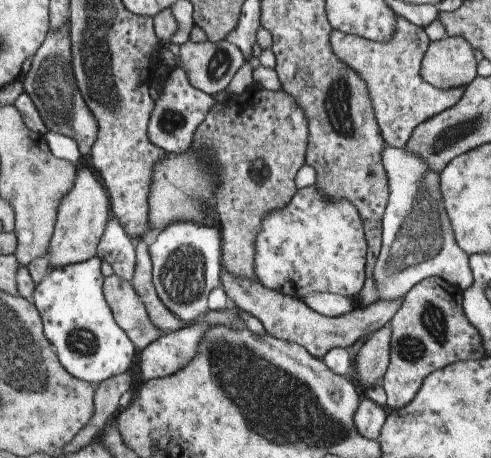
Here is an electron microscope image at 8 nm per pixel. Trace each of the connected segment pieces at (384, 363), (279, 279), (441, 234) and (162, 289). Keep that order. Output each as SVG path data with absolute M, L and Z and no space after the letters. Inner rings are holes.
M382 328L369 334L355 356L355 372L352 378L360 391L372 387L384 376L390 362L391 328Z
M312 185L298 189L283 209L268 213L262 222L255 242L255 275L261 285L299 299L308 293L354 296L362 290L367 240L351 202L330 201Z
M386 145L382 149L381 159L389 177L389 197L381 222L381 249L372 269L378 299L382 301L402 299L413 286L428 277L440 277L452 287L468 290L474 282L469 265L470 256L456 244L439 191L440 173L431 171L420 157L416 157L405 148L395 149Z
M177 220L167 224L149 239L149 255L153 264L153 283L158 298L164 306L180 317L185 324L192 323L208 310L207 302L211 290L221 281L223 255L223 232L218 223L204 225L196 221Z

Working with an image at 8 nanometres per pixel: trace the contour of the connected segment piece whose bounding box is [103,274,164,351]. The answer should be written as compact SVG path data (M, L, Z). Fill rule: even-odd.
M105 277L103 293L118 326L126 332L136 350L141 351L163 334L149 319L140 295L123 278Z

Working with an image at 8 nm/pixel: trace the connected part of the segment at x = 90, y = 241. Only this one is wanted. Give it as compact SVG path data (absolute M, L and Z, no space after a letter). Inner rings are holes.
M80 168L70 193L60 203L55 229L46 254L50 270L83 263L97 256L97 246L110 217L110 199L107 190L92 170Z

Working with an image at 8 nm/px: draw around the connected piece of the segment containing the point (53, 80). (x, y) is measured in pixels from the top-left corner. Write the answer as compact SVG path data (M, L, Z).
M70 24L48 31L44 42L31 58L31 66L23 81L24 92L32 99L44 124L54 131L73 138L79 146L84 160L90 160L90 146L98 138L99 126L96 118L84 102L72 68Z

